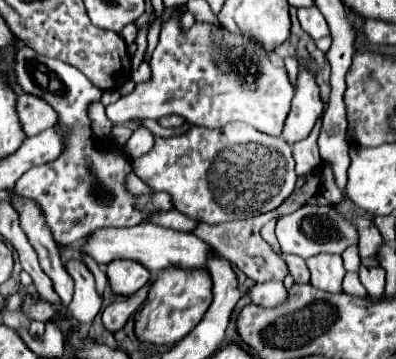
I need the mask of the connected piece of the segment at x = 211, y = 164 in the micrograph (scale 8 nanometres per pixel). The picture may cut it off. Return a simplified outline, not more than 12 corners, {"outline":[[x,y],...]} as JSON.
{"outline":[[244,123],[158,137],[134,173],[210,225],[274,211],[292,145]]}

